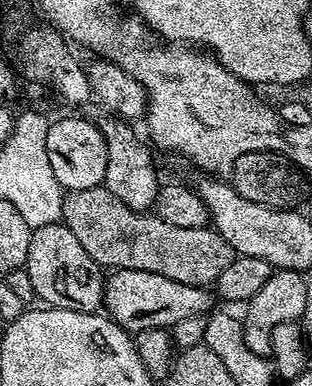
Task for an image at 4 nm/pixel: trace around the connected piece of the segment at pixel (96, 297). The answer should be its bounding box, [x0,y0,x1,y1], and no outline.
[25,221,104,313]

